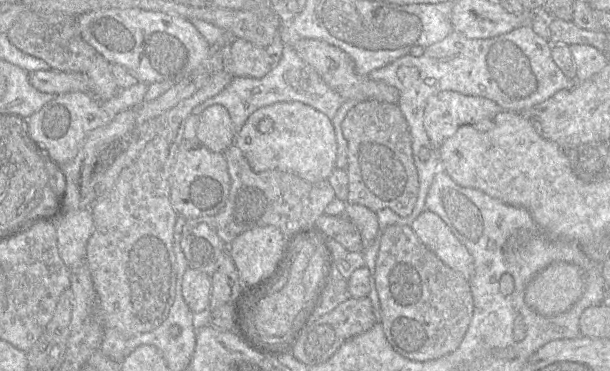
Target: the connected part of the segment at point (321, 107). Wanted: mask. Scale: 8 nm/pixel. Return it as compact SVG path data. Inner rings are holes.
M285 44L281 60L262 78L233 77L231 82L217 95L193 108L192 113L199 116L207 107L214 104L225 106L231 117L234 131L240 132L248 117L257 109L282 101L300 101L324 113L332 120L336 141L336 168L346 169L348 163L348 142L342 131L342 122L347 113L358 104L359 100L345 100L331 89L315 71L295 51L293 46Z

